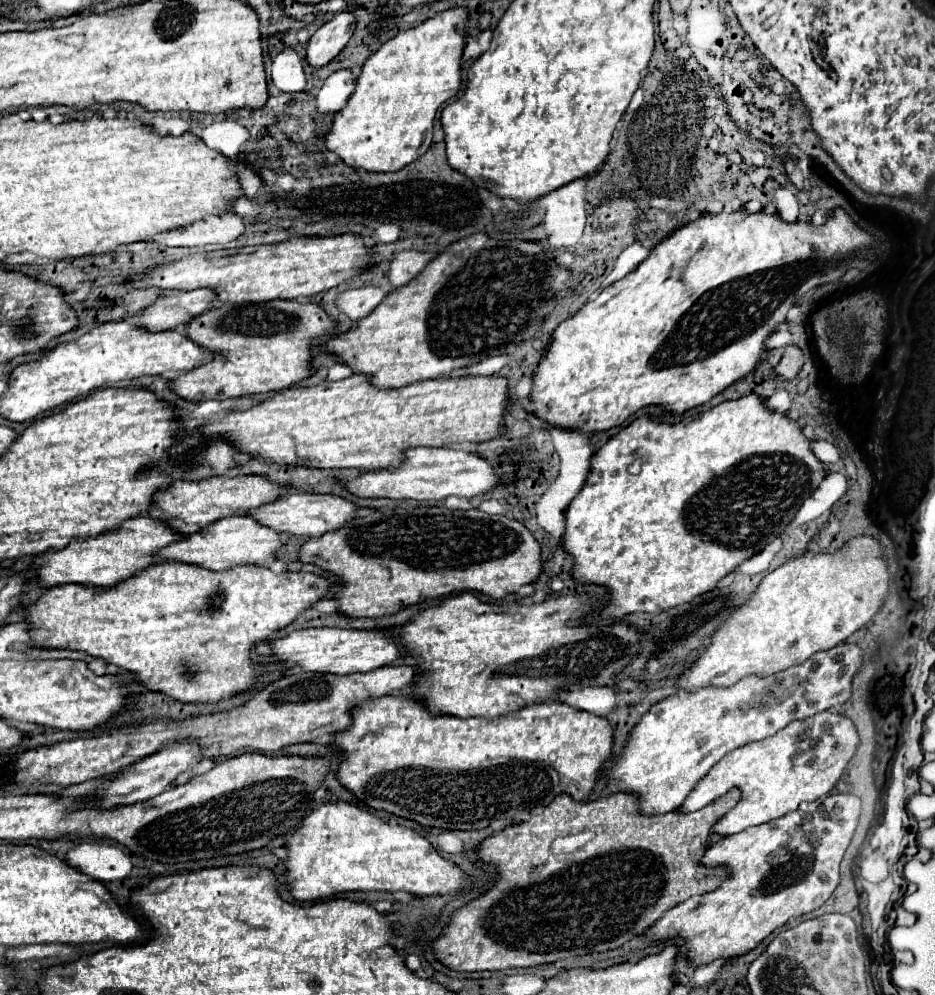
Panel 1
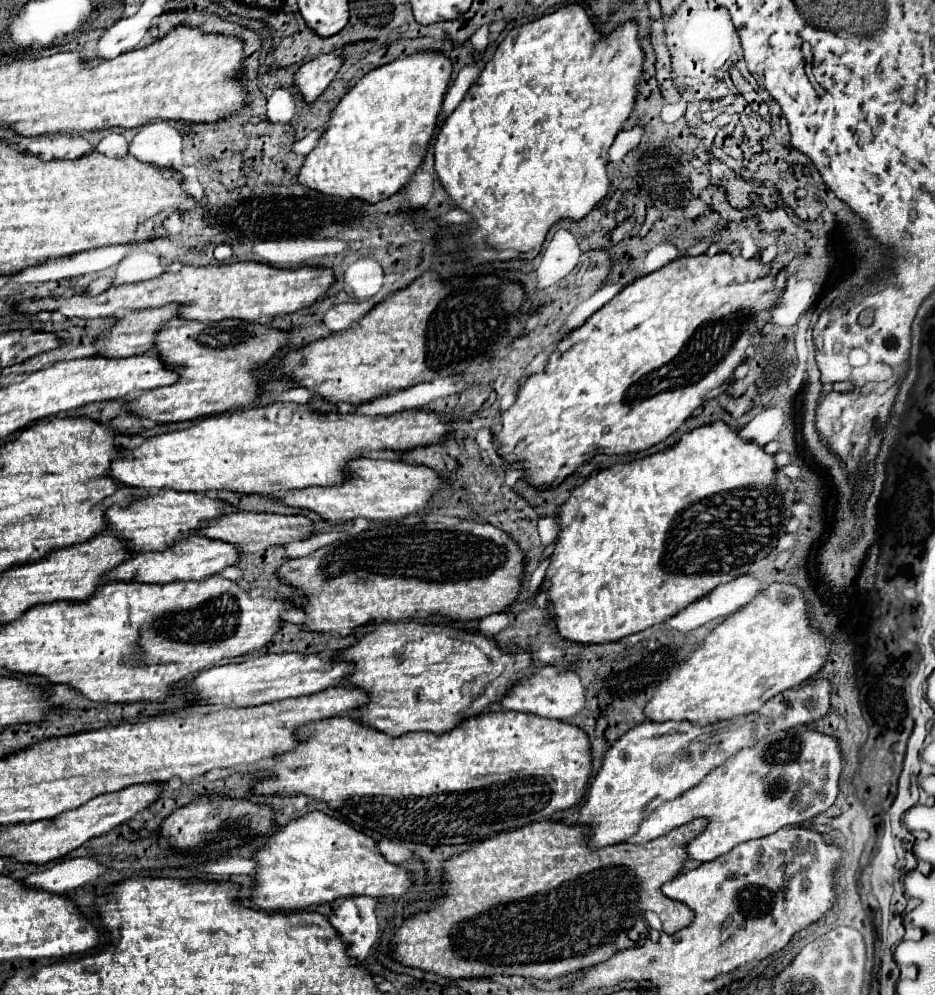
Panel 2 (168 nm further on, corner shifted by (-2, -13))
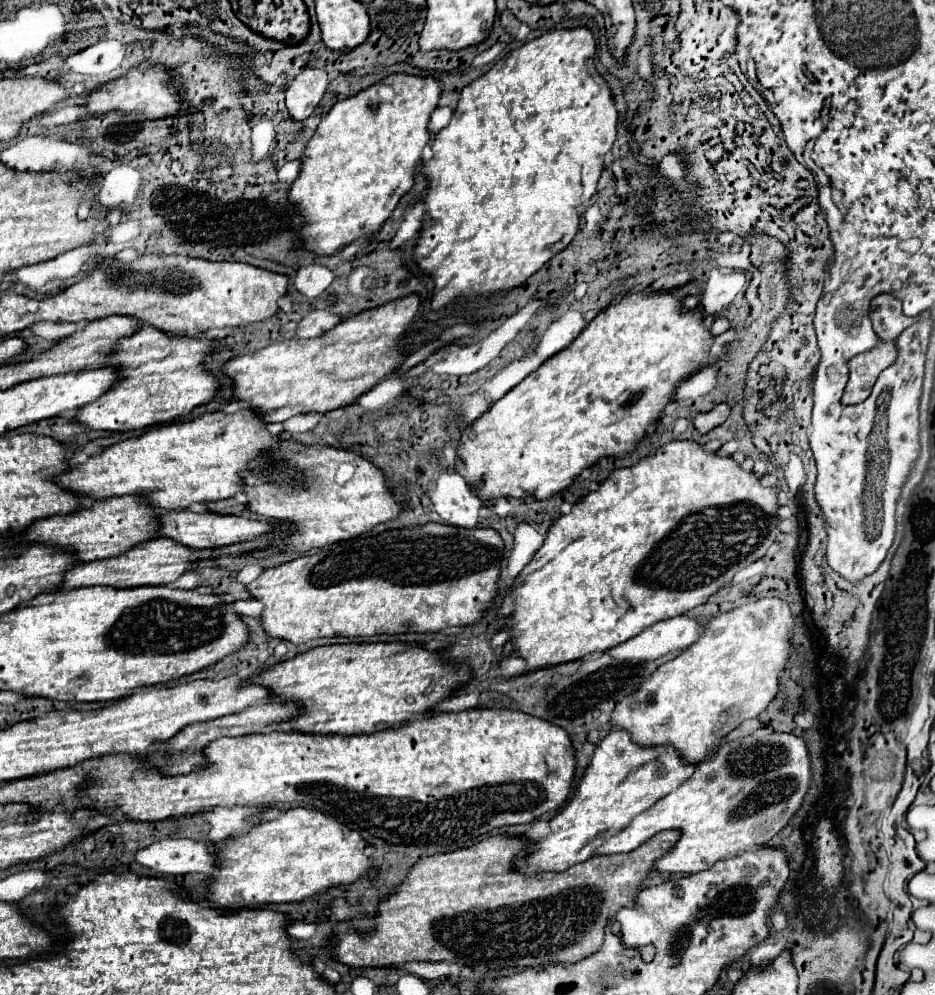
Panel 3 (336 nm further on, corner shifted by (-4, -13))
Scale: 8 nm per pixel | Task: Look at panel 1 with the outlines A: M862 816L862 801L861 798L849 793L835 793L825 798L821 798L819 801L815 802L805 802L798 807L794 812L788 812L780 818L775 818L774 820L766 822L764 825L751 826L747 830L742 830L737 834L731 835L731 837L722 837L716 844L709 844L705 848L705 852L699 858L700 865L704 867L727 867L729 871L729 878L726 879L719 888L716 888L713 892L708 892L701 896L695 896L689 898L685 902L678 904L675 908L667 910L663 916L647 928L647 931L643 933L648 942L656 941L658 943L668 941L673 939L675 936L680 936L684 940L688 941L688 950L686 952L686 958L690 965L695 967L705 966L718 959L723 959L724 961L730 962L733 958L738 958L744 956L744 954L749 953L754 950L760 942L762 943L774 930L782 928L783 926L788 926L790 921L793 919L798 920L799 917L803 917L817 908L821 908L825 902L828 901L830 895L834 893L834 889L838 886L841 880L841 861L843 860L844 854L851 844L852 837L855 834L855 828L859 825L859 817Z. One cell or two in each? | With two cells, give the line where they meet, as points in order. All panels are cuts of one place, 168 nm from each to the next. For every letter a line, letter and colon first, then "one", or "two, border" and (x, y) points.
A: one

